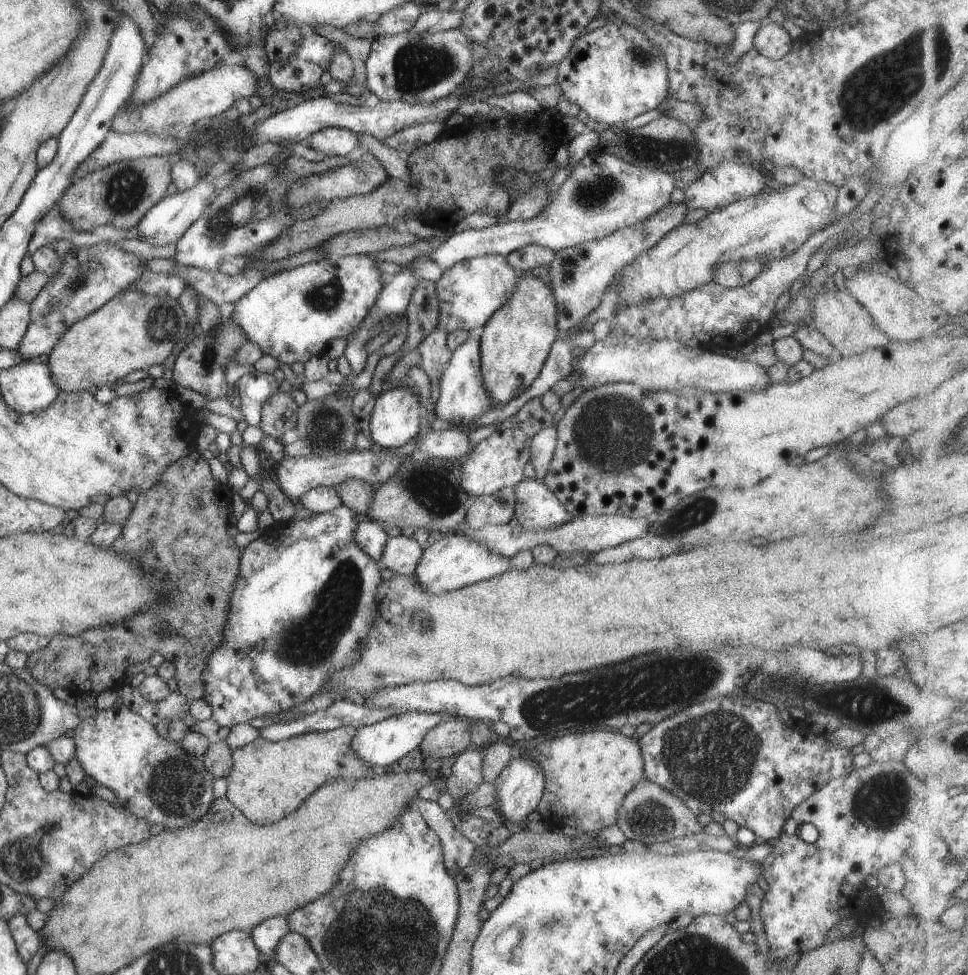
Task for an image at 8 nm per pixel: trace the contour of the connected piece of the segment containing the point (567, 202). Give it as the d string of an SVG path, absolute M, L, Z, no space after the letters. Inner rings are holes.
M593 148L585 158L581 158L581 162L577 162L577 166L569 172L569 176L555 189L548 203L534 217L505 224L496 222L479 230L453 232L445 242L432 244L427 260L435 262L439 270L444 270L456 262L484 254L500 254L505 257L525 245L537 245L553 252L571 248L578 242L600 239L606 234L645 220L669 203L673 188L674 180L670 173L627 164Z

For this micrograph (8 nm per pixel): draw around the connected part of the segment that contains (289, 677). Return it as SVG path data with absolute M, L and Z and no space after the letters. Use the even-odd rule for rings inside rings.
M341 504L326 513L313 513L305 518L291 519L284 524L274 523L267 529L261 530L257 538L241 548L239 572L237 572L237 578L235 578L235 584L233 584L233 590L229 596L227 618L223 622L223 630L221 630L223 640L219 642L219 646L215 646L215 650L211 650L211 654L207 654L207 660L203 664L203 696L201 698L211 706L211 720L215 724L221 728L225 726L230 728L239 723L248 723L252 718L286 712L324 690L327 680L331 678L331 674L335 674L335 670L353 666L353 662L357 662L357 658L359 658L357 646L363 642L363 638L367 634L367 626L371 626L371 618L375 618L375 616L371 616L373 608L377 606L373 598L375 598L377 586L382 581L376 561L367 556L353 540L353 530L357 523L354 512Z

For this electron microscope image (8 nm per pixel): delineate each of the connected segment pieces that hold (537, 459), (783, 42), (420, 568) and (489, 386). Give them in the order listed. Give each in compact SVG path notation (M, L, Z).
M555 424L539 430L535 436L529 440L529 461L534 466L536 480L542 481L542 476L547 470L547 465L553 458L556 447Z
M765 20L753 34L752 47L754 50L773 60L783 58L792 46L791 38L781 24L778 25L769 20Z
M451 532L442 534L440 540L428 544L424 548L421 558L413 570L413 576L415 576L415 582L419 582L419 586L427 594L441 594L441 592L447 594L452 590L488 579L510 568L509 559L505 556L499 556L497 552L491 552L483 544L471 542L469 538Z
M520 274L507 302L503 302L482 326L479 338L481 378L494 408L507 404L535 380L552 342L559 335L556 316L553 292L543 277Z

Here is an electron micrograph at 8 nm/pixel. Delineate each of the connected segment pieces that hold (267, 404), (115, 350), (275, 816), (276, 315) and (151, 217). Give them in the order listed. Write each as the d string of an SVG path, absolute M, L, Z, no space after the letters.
M277 391L261 404L259 430L264 436L279 438L296 426L297 408L291 393Z
M127 289L112 296L103 306L74 322L59 336L55 346L44 358L49 366L51 382L55 383L57 392L72 393L88 390L91 386L99 388L105 384L114 387L123 381L123 377L132 370L144 370L152 364L161 364L171 354L173 346L185 334L185 326L189 321L185 316L178 299L145 296Z
M340 726L329 732L308 732L277 742L267 742L257 735L255 740L232 750L232 766L226 776L225 798L249 822L267 826L291 814L291 810L295 810L313 790L323 786L325 782L331 782L333 778L357 780L363 776L373 776L380 770L363 764L349 750L356 732L355 727Z
M362 254L327 256L318 262L309 262L267 276L233 302L231 322L243 330L247 341L259 346L262 354L268 354L279 363L288 365L305 362L315 354L324 352L331 338L346 339L347 334L365 318L382 289L380 272L373 261L373 256Z
M206 175L197 179L189 190L176 191L171 196L165 194L157 204L154 204L135 226L135 230L139 232L139 240L146 242L149 246L165 246L177 242L181 234L199 218L202 210L212 201L211 194L216 188L205 177Z

